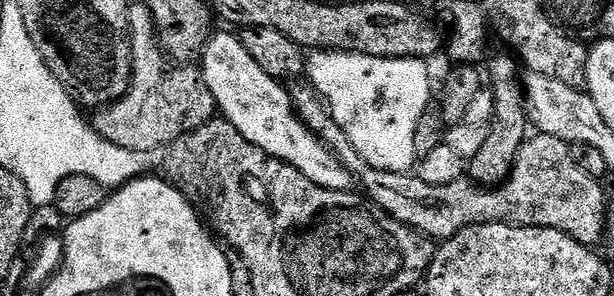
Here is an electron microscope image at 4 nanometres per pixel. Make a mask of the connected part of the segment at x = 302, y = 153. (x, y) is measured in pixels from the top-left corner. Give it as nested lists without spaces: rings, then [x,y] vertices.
[[[217,32],[211,39],[209,46],[206,47],[202,55],[203,74],[206,76],[207,83],[212,89],[215,106],[223,115],[227,122],[230,122],[246,140],[252,141],[258,148],[264,149],[270,156],[284,160],[285,163],[293,165],[297,171],[304,173],[313,184],[327,188],[329,191],[349,191],[351,192],[356,185],[356,178],[351,170],[343,164],[339,156],[333,152],[327,144],[311,130],[305,122],[298,116],[296,107],[291,97],[291,92],[283,87],[283,82],[269,75],[261,65],[252,57],[247,50],[243,40],[228,34]]]

